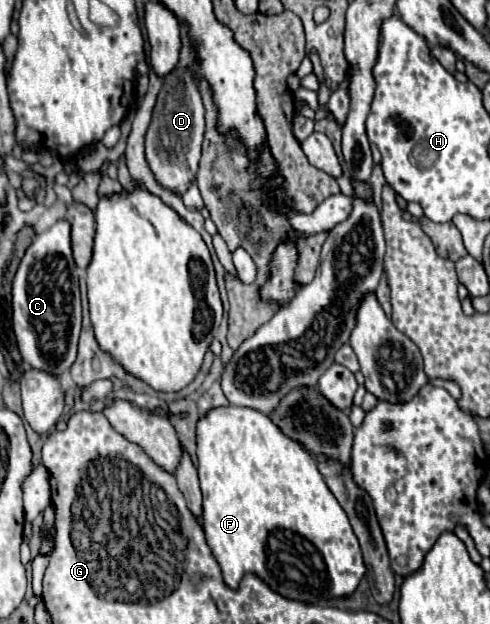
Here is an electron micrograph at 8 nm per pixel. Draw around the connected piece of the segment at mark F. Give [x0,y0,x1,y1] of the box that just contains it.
[197,405,365,603]

